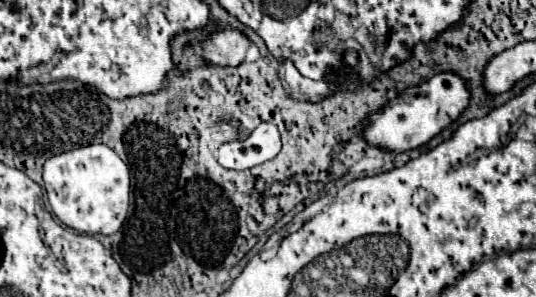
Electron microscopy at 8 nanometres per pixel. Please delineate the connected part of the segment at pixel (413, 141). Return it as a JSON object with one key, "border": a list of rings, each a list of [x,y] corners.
{"border":[[[438,73],[430,81],[402,91],[392,99],[382,113],[372,115],[370,125],[364,129],[368,143],[390,149],[390,151],[408,151],[428,143],[432,137],[450,127],[470,105],[468,81],[456,73]]]}

